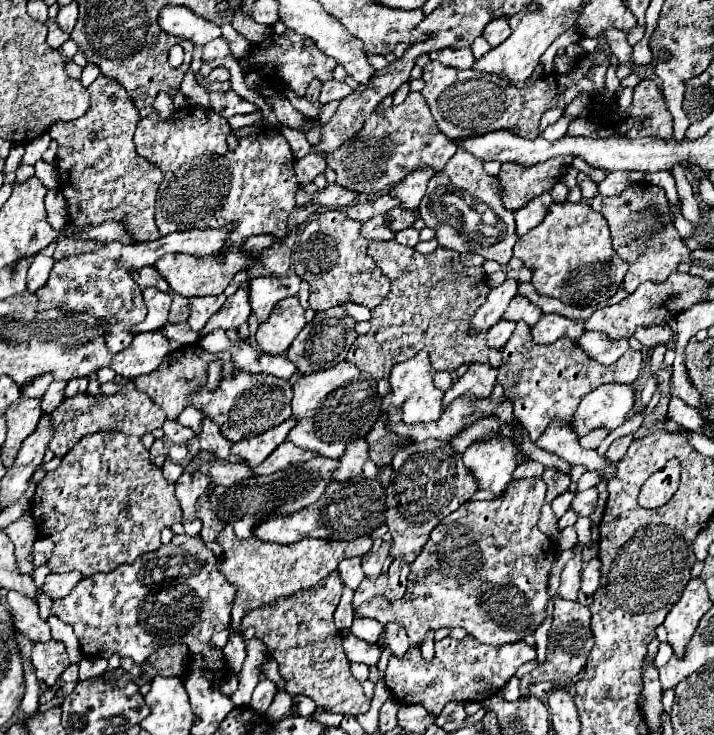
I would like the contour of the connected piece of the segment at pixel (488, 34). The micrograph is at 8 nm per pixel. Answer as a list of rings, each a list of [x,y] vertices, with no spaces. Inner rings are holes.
[[[496,18],[484,28],[484,38],[488,40],[488,44],[492,48],[500,46],[508,36],[510,36],[510,26],[508,26],[506,18]]]

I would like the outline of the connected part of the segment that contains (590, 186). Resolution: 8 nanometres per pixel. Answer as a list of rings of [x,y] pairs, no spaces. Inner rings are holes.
[[[584,172],[578,174],[578,186],[580,186],[580,190],[582,190],[582,196],[588,198],[588,200],[598,194],[598,184],[592,182],[592,180],[588,178],[588,174],[584,174]]]

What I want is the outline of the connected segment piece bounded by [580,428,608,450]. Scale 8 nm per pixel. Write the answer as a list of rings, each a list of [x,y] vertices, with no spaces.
[[[600,428],[600,430],[594,430],[594,432],[586,434],[584,438],[580,438],[580,444],[582,444],[582,448],[592,448],[592,450],[596,450],[606,436],[608,436],[608,432],[606,432],[604,428]]]

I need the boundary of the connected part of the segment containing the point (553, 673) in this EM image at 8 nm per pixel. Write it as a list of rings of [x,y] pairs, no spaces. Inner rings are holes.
[[[558,594],[552,596],[554,600],[554,612],[552,612],[552,626],[548,630],[548,656],[546,662],[536,666],[530,674],[526,674],[520,680],[520,692],[522,698],[528,698],[528,688],[538,682],[552,682],[552,684],[564,684],[570,678],[574,678],[588,660],[590,648],[592,648],[592,632],[590,632],[590,608],[582,606],[580,602],[570,602],[560,598]]]

